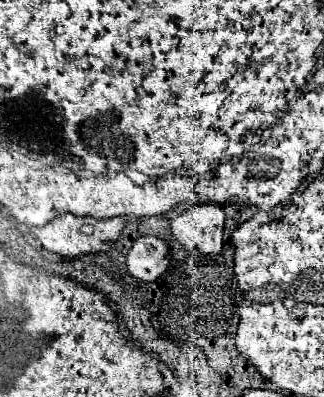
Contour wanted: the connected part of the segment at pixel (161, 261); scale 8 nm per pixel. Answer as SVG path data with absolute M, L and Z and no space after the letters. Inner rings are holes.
M140 236L126 254L126 270L132 278L152 282L166 272L170 264L170 248L156 236Z

